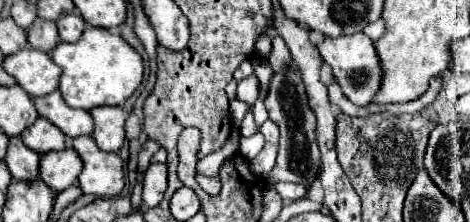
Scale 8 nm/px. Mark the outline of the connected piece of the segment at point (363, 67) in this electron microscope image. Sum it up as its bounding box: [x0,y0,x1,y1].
[318,32,382,106]

